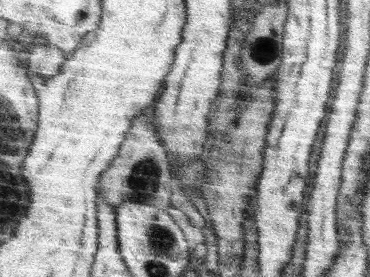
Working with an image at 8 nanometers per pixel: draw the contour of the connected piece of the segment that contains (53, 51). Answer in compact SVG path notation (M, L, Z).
M35 41L27 56L28 67L43 78L54 77L63 72L63 66L67 63L69 56L65 51L53 43Z

